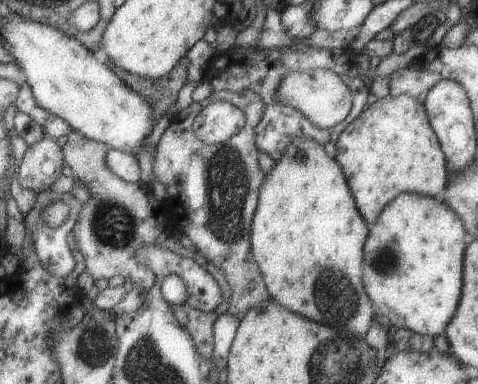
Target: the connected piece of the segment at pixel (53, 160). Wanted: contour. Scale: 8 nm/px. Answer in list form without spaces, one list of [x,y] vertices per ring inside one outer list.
[[[44,136],[40,142],[28,146],[17,170],[18,183],[29,192],[38,194],[49,191],[50,186],[62,175],[64,164],[63,151],[56,140]]]

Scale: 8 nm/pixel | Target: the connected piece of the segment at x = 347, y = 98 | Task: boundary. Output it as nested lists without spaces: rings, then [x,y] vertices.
[[[322,69],[308,70],[304,72],[290,72],[284,76],[278,88],[281,102],[292,106],[306,116],[312,124],[324,130],[334,128],[344,121],[352,110],[352,92],[346,83],[334,72]]]

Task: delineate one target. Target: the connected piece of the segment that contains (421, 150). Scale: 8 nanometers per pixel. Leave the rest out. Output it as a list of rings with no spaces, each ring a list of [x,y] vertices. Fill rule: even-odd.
[[[408,94],[388,95],[384,99],[376,100],[374,104],[362,110],[356,120],[346,126],[335,146],[337,147],[335,160],[340,164],[340,168],[346,176],[358,211],[366,220],[368,227],[374,225],[380,212],[396,196],[404,193],[416,193],[434,198],[446,189],[446,184],[448,184],[449,173],[446,168],[446,158],[430,125],[428,112],[423,103]]]

